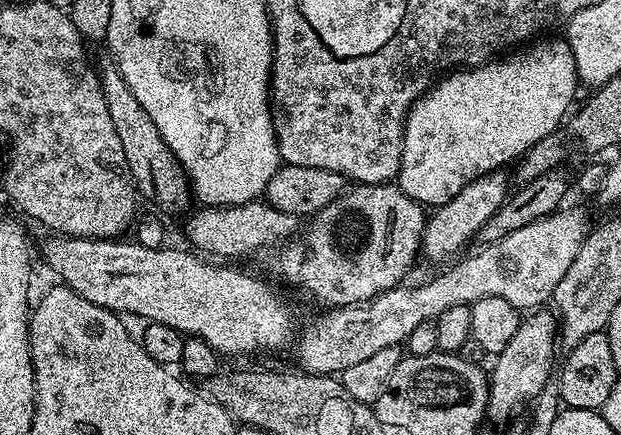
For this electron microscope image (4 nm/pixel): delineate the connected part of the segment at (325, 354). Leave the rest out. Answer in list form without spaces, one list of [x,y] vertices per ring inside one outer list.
[[[565,209],[550,213],[535,223],[527,223],[527,227],[519,227],[519,231],[511,231],[503,239],[484,244],[477,253],[450,264],[443,273],[417,286],[409,287],[403,283],[394,289],[389,289],[363,304],[334,306],[328,308],[317,321],[311,324],[298,338],[297,361],[298,368],[305,373],[321,376],[339,375],[347,367],[355,366],[360,360],[383,350],[384,347],[400,346],[419,324],[436,320],[443,311],[457,305],[470,305],[483,298],[501,298],[522,311],[531,311],[546,304],[554,293],[555,287],[575,261],[579,247],[585,242],[591,222],[585,218],[581,209]]]

